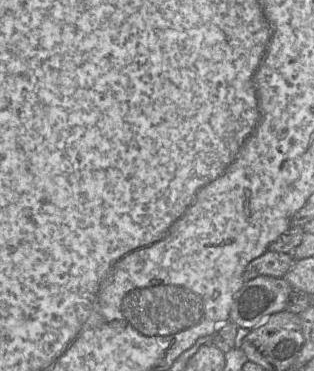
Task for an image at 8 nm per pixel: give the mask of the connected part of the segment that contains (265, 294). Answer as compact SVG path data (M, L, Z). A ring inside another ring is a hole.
M262 275L244 282L234 295L229 321L234 323L241 331L250 331L271 315L285 310L291 292L292 287L284 278Z

